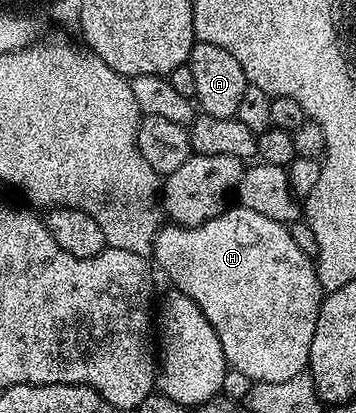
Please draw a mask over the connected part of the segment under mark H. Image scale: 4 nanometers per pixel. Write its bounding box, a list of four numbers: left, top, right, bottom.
[153,205,325,383]

